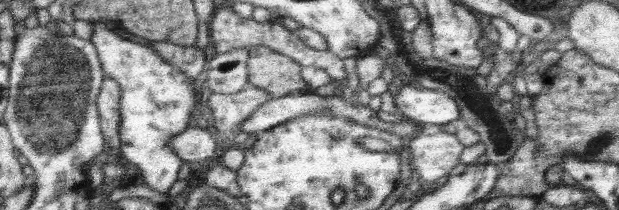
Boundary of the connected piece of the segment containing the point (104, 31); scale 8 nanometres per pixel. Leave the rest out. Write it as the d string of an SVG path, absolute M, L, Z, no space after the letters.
M104 22L95 23L95 32L91 39L97 45L105 72L122 86L122 151L125 160L138 165L145 183L154 191L168 193L178 185L182 177L182 165L186 165L178 154L169 147L169 141L190 126L195 126L199 119L198 102L202 91L203 78L190 81L186 73L164 61L154 49L136 40L116 35Z

